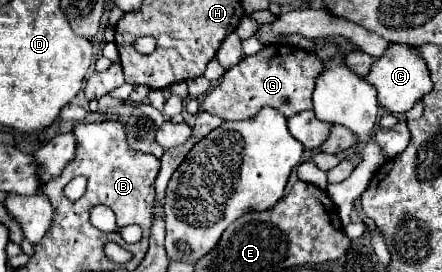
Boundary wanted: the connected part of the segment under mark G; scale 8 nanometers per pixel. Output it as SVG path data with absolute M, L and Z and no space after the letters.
M268 44L258 54L246 56L226 70L218 86L204 96L202 108L224 120L246 120L256 116L264 106L270 106L290 118L302 110L312 110L312 92L322 70L324 62L312 52L288 44Z

